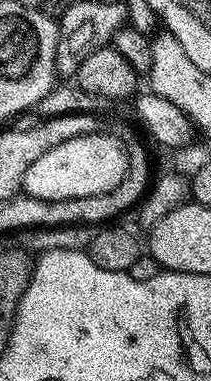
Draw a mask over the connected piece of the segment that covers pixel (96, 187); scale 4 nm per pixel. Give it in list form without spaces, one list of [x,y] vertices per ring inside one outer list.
[[[96,133],[94,135],[78,135],[69,141],[61,141],[57,149],[41,151],[37,161],[25,169],[25,177],[21,188],[22,194],[29,195],[33,199],[45,201],[65,201],[66,199],[80,199],[81,197],[93,197],[97,193],[109,193],[121,185],[123,178],[127,176],[127,148],[111,133]]]

